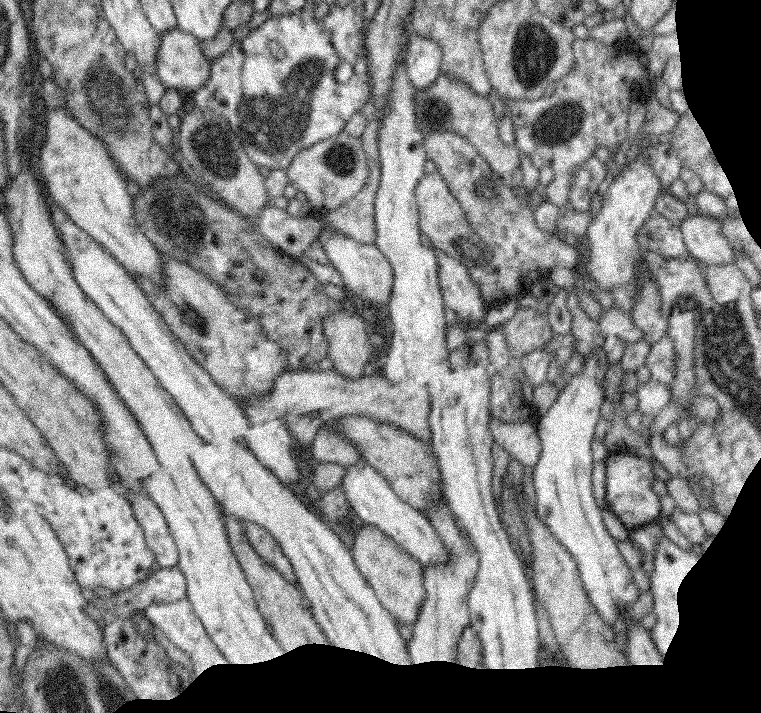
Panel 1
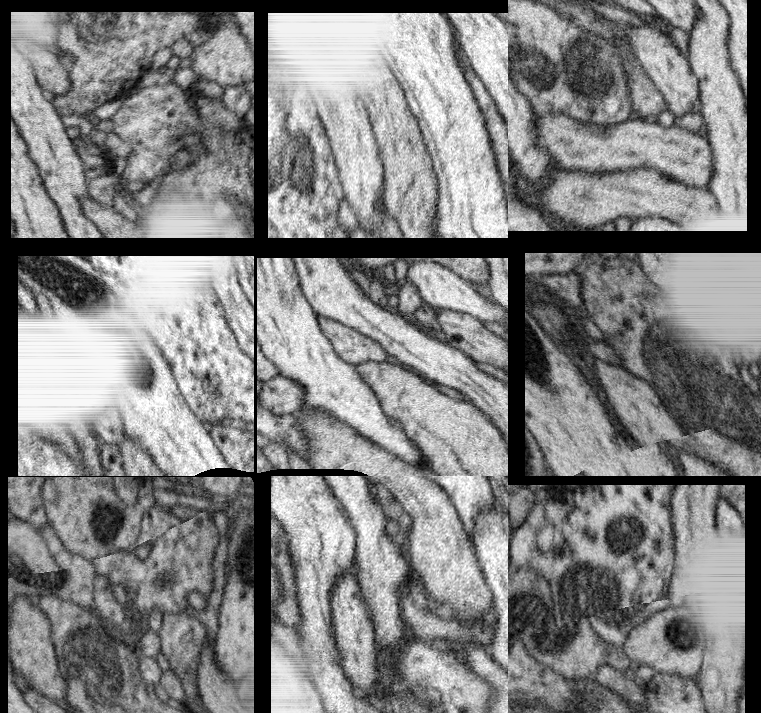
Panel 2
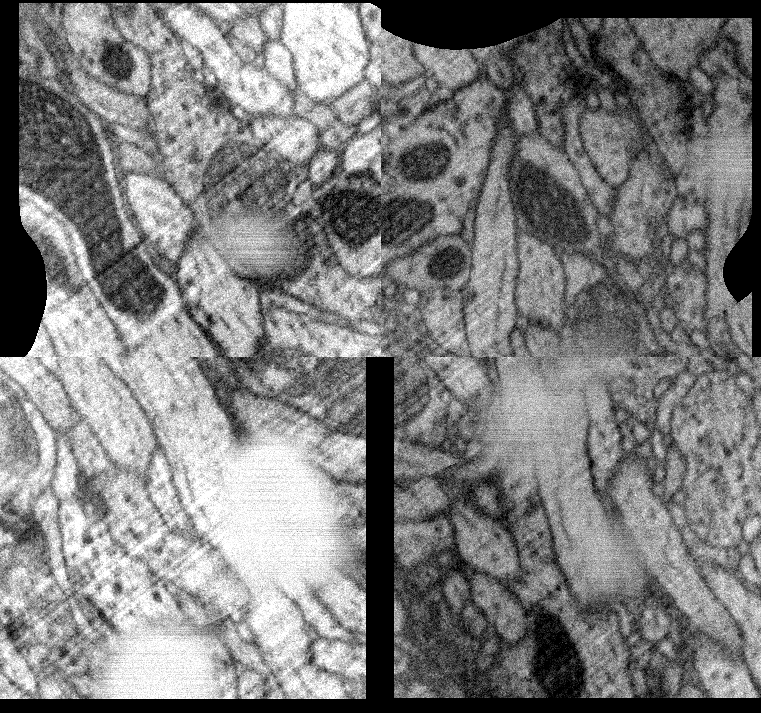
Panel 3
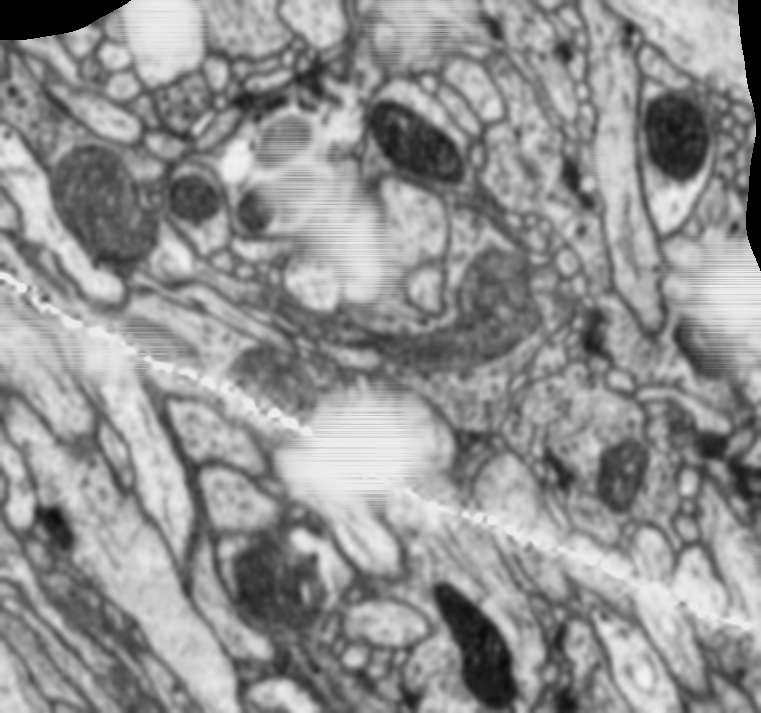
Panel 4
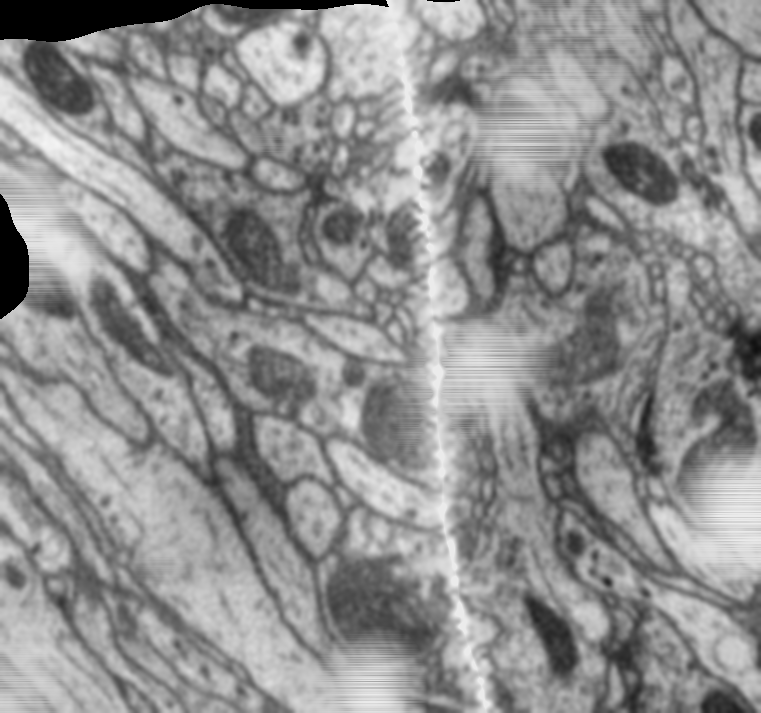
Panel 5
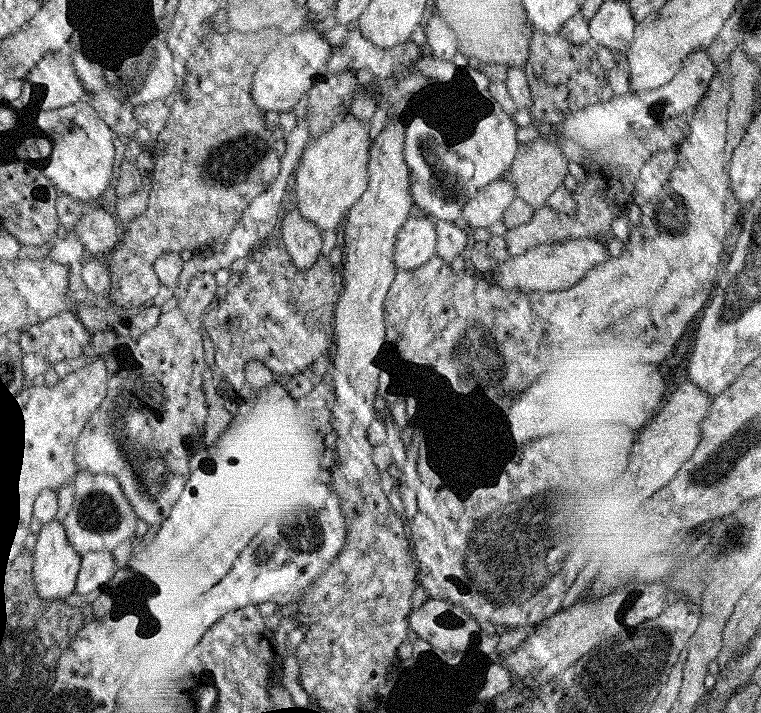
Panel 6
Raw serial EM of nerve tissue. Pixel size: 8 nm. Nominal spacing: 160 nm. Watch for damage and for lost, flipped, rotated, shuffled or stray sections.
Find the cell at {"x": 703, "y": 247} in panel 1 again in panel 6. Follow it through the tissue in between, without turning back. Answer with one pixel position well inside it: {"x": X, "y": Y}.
{"x": 98, "y": 230}

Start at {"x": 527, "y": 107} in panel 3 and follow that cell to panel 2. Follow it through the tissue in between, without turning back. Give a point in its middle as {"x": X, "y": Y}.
{"x": 729, "y": 523}

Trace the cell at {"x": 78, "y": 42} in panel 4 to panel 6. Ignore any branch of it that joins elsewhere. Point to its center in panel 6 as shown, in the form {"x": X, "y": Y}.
{"x": 653, "y": 0}

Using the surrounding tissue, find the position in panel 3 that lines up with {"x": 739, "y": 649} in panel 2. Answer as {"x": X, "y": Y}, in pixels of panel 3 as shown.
{"x": 508, "y": 274}

